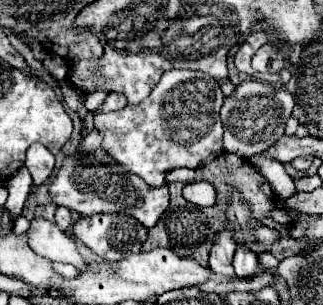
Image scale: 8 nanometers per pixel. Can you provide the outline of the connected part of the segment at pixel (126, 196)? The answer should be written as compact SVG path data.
M103 147L93 153L71 153L63 161L55 181L49 185L49 195L55 205L77 211L79 215L125 213L141 221L147 229L151 229L169 207L167 185L149 187L139 175L117 169L117 161L111 159Z

